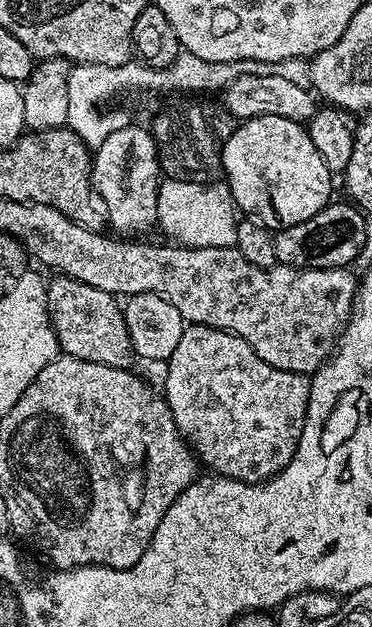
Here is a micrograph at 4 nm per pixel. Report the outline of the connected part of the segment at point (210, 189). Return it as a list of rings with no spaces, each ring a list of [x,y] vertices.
[[[165,177],[158,192],[156,220],[159,229],[169,234],[173,243],[198,248],[226,248],[236,244],[238,207],[230,188],[220,180],[187,182]]]

